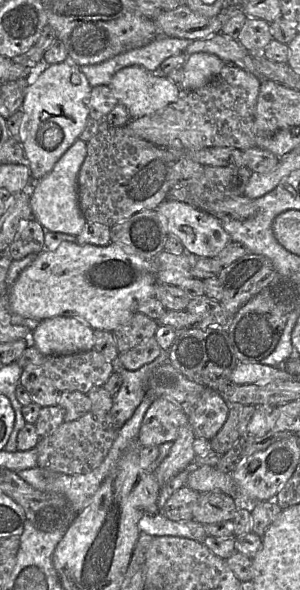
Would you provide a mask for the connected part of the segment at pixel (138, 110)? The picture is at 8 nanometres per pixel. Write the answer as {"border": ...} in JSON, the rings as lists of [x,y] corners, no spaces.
{"border":[[[139,66],[125,67],[113,75],[109,87],[118,103],[124,105],[132,118],[155,114],[175,102],[180,94],[179,84],[167,77],[156,76]]]}

